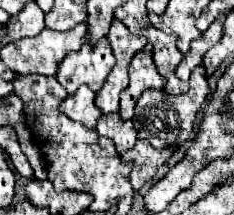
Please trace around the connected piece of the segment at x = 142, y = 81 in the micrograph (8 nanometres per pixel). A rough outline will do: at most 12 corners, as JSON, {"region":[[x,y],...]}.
{"region":[[151,50],[129,64],[129,86],[121,92],[121,118],[133,118],[137,98],[147,88],[165,88]]}

